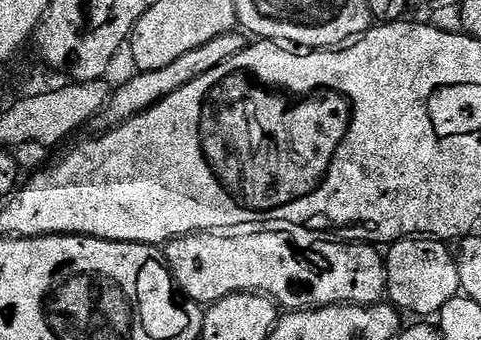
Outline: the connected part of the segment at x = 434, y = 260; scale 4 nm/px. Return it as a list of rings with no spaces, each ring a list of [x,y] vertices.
[[[402,239],[388,246],[389,253],[384,254],[387,297],[398,310],[414,313],[417,319],[429,319],[461,293],[457,257],[445,245],[441,239]]]

